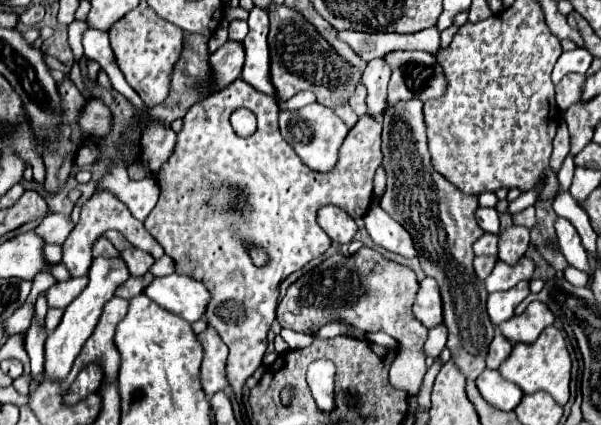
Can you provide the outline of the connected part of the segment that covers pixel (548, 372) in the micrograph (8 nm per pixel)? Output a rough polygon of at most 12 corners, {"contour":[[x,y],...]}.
{"contour":[[554,325],[500,365],[524,393],[570,399],[572,359]]}

